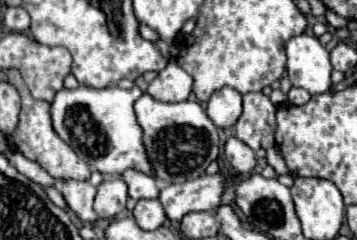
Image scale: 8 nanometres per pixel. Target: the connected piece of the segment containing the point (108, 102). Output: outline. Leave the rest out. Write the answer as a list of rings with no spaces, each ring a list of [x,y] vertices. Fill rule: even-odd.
[[[116,85],[104,89],[78,87],[60,89],[52,101],[50,115],[52,127],[58,137],[72,147],[72,151],[92,169],[104,175],[122,175],[126,169],[138,169],[150,173],[150,163],[146,161],[146,151],[142,149],[142,129],[134,117],[134,101],[142,95],[138,87],[126,91]]]

